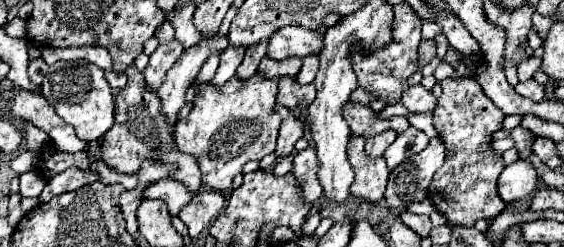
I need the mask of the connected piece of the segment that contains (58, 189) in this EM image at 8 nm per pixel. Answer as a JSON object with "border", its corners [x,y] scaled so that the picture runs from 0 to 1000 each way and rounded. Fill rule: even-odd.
{"border":[[[122,676],[119,692],[90,717],[76,765],[76,781],[69,789],[69,814],[87,814],[94,806],[98,789],[108,789],[108,781],[122,781],[122,773],[137,773],[165,733],[172,733],[176,709],[168,709],[165,692],[158,684],[137,684],[137,676]]]}

